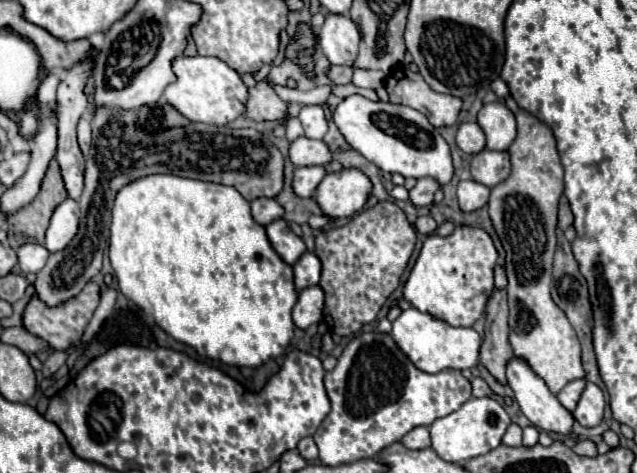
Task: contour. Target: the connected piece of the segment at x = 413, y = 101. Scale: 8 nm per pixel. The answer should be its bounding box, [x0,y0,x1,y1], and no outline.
[387,68,461,128]

